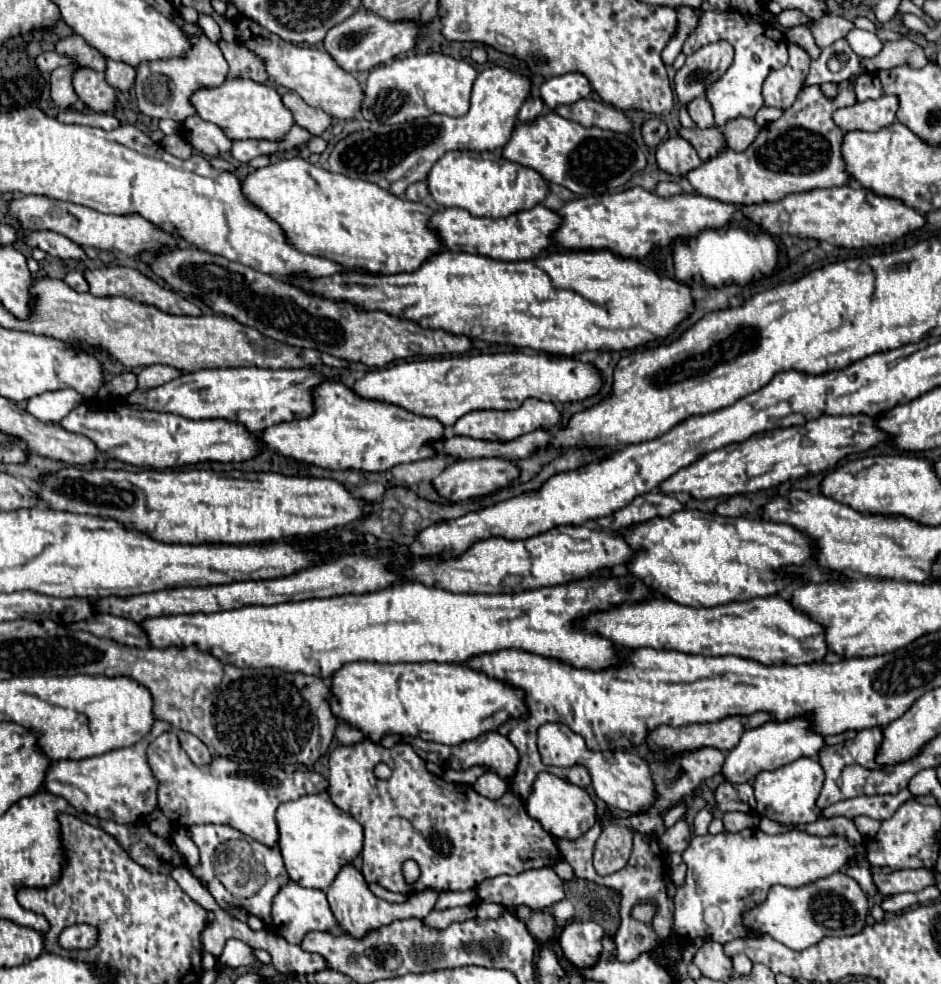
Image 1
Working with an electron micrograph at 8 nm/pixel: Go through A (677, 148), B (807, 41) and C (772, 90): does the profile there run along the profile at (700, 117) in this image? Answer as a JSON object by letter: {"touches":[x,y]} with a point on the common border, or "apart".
{"A":"apart","B":"apart","C":"apart"}

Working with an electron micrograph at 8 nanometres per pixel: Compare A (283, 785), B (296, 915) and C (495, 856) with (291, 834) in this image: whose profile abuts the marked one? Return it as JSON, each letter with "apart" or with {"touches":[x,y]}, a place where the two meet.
{"A":{"touches":[287,802]},"B":{"touches":[307,886]},"C":{"touches":[351,815]}}

